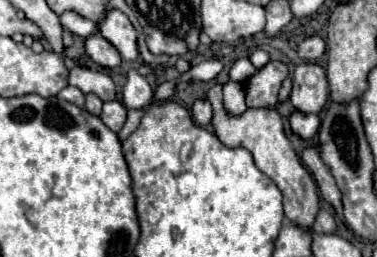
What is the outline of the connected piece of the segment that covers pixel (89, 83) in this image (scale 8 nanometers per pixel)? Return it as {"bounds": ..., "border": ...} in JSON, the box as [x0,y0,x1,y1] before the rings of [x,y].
{"bounds":[68,67,116,101],"border":[[[74,67],[70,71],[68,83],[78,87],[82,93],[96,93],[102,101],[110,101],[116,97],[114,81],[110,79],[110,75],[104,75],[100,71],[92,71],[86,67]]]}

